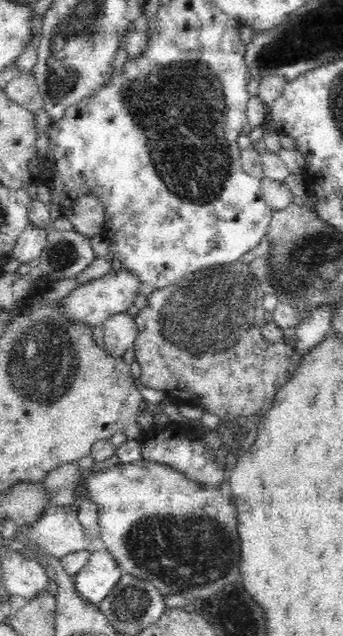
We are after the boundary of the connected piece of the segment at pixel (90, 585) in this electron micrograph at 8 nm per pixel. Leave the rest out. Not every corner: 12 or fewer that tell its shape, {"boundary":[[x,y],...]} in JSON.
{"boundary":[[95,550],[74,577],[87,604],[99,607],[122,578],[109,550]]}

